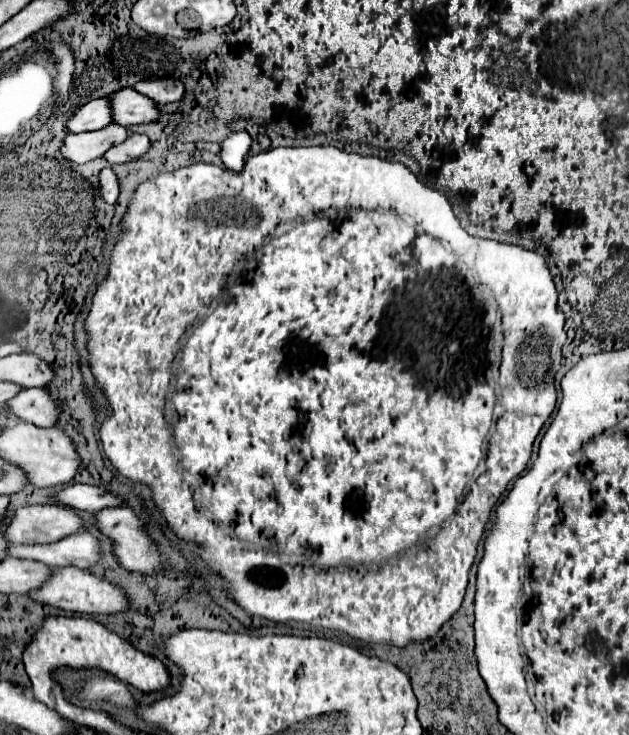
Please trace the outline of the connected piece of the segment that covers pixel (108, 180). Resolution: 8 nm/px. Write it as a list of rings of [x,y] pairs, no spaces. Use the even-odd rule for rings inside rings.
[[[104,168],[100,172],[100,190],[102,190],[102,198],[108,204],[116,204],[118,194],[120,194],[120,182],[118,182],[118,176],[112,168]]]

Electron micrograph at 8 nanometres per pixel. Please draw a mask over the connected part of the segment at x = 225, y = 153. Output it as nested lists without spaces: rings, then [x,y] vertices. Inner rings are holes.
[[[234,132],[230,134],[224,142],[222,142],[222,162],[226,168],[238,172],[242,170],[244,166],[244,160],[250,152],[250,146],[252,146],[252,138],[248,132]]]

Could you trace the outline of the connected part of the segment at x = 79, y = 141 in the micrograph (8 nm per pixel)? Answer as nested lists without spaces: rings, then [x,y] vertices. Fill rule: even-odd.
[[[110,124],[96,132],[80,132],[66,136],[62,144],[64,158],[84,164],[88,160],[104,156],[112,146],[122,144],[128,138],[128,128],[120,124]]]

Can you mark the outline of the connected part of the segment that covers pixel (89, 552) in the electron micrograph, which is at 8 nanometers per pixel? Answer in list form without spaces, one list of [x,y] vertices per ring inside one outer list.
[[[90,532],[72,534],[70,538],[62,538],[62,542],[46,544],[46,546],[10,546],[8,556],[38,560],[52,568],[76,566],[76,568],[90,568],[94,566],[100,556],[100,540],[94,538]]]

